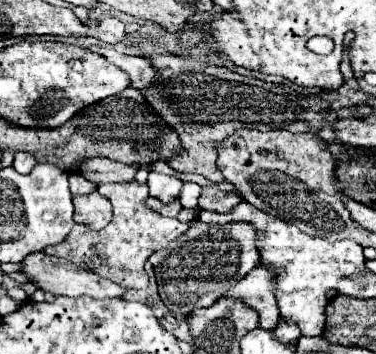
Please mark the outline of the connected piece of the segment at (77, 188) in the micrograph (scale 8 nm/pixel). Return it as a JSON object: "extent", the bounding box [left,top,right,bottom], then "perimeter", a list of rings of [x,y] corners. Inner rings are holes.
{"extent":[70,172,96,194],"perimeter":[[[70,172],[70,190],[72,190],[72,194],[90,194],[96,190],[96,184],[86,180],[78,172]]]}

